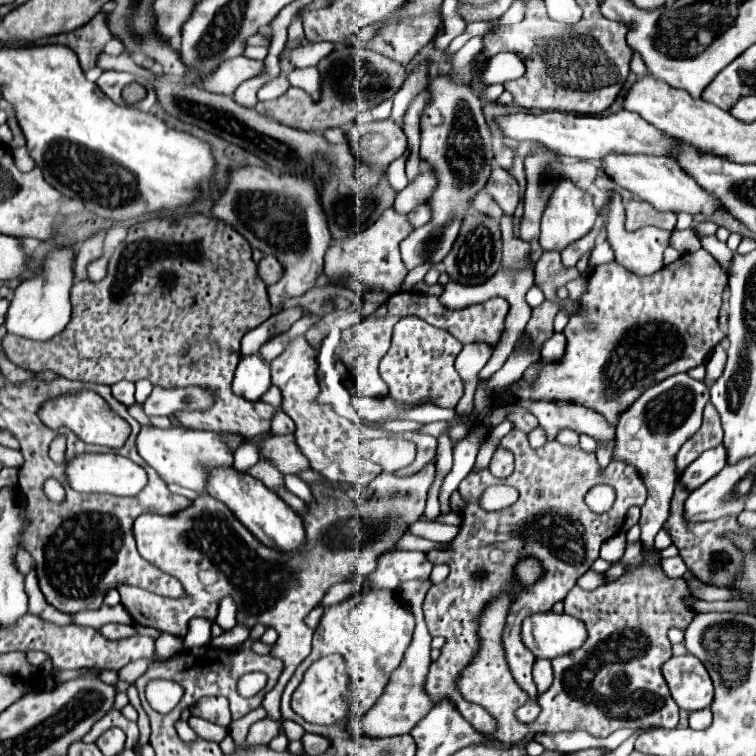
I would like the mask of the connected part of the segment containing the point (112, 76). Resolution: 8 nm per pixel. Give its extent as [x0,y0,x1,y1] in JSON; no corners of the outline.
[96,70,134,104]

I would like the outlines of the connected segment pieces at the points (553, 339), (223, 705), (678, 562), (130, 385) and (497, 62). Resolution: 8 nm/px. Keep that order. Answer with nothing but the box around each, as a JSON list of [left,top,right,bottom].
[[542,332,566,362],[190,698,232,728],[662,556,686,578],[112,382,136,406],[478,52,524,86]]

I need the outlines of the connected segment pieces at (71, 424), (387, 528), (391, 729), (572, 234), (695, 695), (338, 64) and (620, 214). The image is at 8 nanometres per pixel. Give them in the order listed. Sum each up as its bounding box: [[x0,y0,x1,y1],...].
[[38,390,130,448],[120,462,436,720],[348,580,432,740],[540,176,598,250],[662,656,712,712],[256,44,406,130],[606,194,671,276]]

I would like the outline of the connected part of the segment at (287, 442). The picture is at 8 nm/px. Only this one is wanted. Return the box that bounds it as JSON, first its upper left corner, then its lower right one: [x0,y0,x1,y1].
[260,434,310,472]

